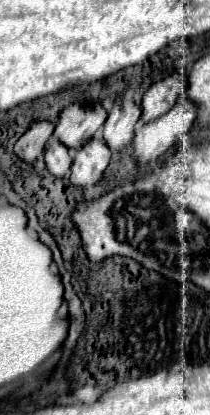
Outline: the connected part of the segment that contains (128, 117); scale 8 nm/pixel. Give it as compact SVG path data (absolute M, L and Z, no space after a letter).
M116 101L102 127L102 137L112 151L126 149L134 139L134 125L140 119L140 107L132 101Z

